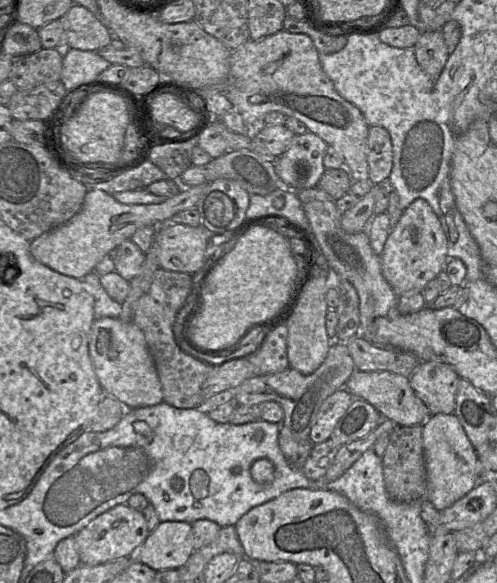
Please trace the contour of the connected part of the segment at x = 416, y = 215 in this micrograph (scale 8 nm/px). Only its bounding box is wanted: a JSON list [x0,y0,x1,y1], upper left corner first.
[380,199,448,295]

